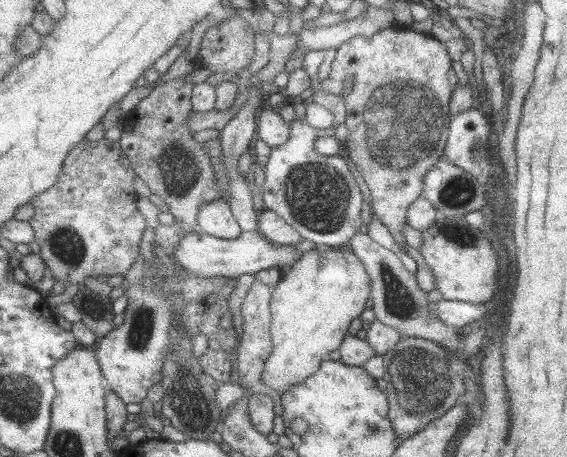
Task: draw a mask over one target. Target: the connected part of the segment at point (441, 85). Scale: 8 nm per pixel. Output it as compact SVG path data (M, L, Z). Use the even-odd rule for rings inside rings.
M398 25L382 29L369 38L357 35L343 43L332 59L327 78L320 81L320 89L340 97L344 79L353 77L351 92L341 96L346 105L346 127L350 131L344 145L368 185L374 215L387 226L400 247L405 244L404 227L408 224L409 206L422 194L423 178L444 154L448 140L452 119L450 99L458 86L452 65L445 43L437 41L429 33L418 33Z

